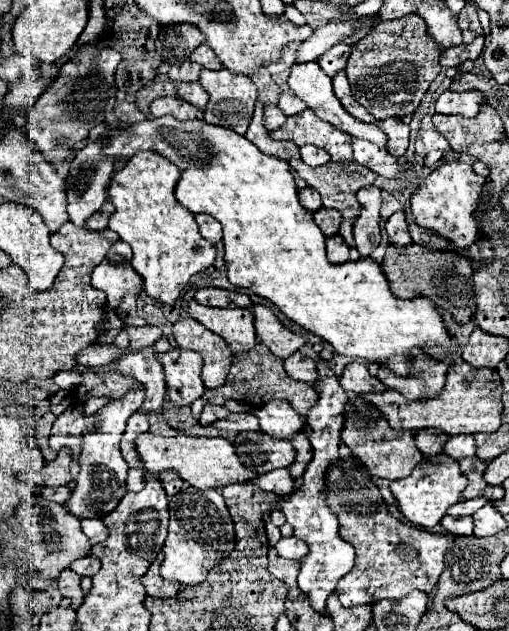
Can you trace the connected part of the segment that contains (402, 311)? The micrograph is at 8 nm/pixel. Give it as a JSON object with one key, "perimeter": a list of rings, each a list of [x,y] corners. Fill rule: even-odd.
{"perimeter":[[[165,115],[165,117],[157,117],[157,119],[145,119],[141,123],[133,123],[125,129],[115,129],[107,135],[107,145],[103,149],[105,157],[113,157],[115,161],[123,159],[131,159],[137,151],[155,151],[163,157],[167,157],[171,163],[177,163],[177,167],[181,169],[181,179],[177,181],[177,187],[175,187],[175,197],[177,201],[189,209],[191,213],[207,213],[207,215],[213,215],[217,217],[217,221],[223,225],[223,243],[225,243],[225,265],[227,265],[227,277],[233,285],[237,287],[245,287],[245,289],[251,289],[255,295],[259,297],[265,297],[269,299],[273,305],[277,305],[291,321],[295,321],[297,325],[301,325],[305,331],[309,333],[315,333],[319,335],[321,339],[325,339],[333,349],[335,353],[339,355],[347,355],[347,357],[361,357],[361,359],[367,359],[371,363],[389,363],[389,369],[393,369],[393,373],[399,373],[399,375],[407,375],[411,371],[411,359],[409,359],[409,353],[413,353],[415,349],[421,349],[421,351],[429,351],[433,345],[439,345],[443,351],[451,351],[457,347],[457,341],[453,341],[445,329],[445,323],[443,319],[439,317],[437,309],[433,307],[433,303],[427,299],[427,297],[415,297],[415,299],[397,299],[391,289],[389,289],[389,283],[381,271],[381,267],[371,259],[359,259],[359,261],[347,261],[343,265],[333,265],[329,263],[326,257],[326,237],[321,233],[320,229],[317,229],[311,213],[305,213],[305,209],[299,205],[299,197],[297,197],[297,187],[295,187],[295,181],[293,181],[293,175],[289,173],[289,165],[277,157],[269,157],[265,153],[261,153],[253,143],[249,143],[243,135],[237,135],[235,131],[229,131],[225,127],[217,127],[217,125],[209,125],[201,119],[193,119],[193,121],[179,121],[171,115]]]}

